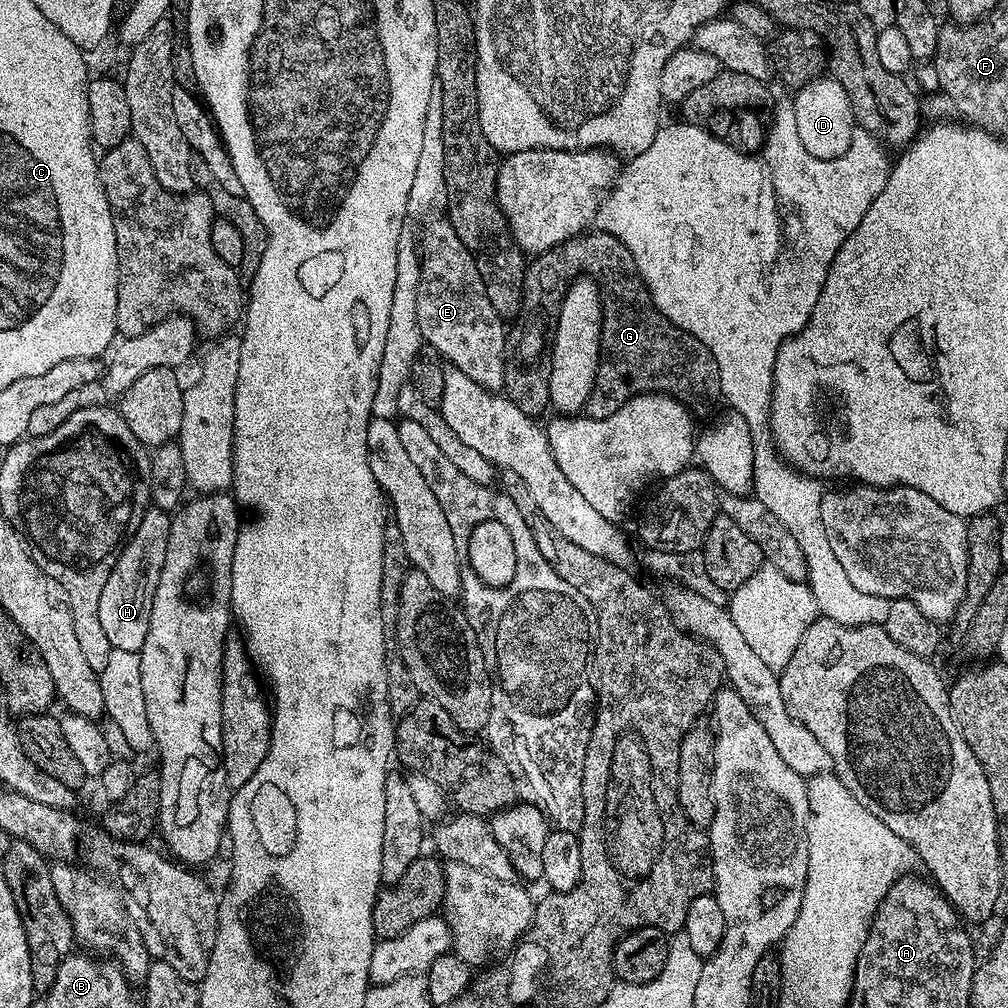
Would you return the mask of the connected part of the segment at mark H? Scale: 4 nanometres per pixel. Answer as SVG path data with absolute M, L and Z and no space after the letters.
M155 506L149 507L137 519L136 529L124 541L124 549L116 560L106 586L98 593L98 622L110 638L112 649L139 652L146 642L146 630L150 630L150 610L154 606L154 594L158 590L158 578L166 562L166 546L170 542L172 516Z

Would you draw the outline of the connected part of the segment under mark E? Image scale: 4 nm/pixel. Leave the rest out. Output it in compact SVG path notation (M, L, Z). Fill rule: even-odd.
M447 218L432 220L418 240L420 285L418 286L418 326L423 343L438 350L451 367L489 390L504 386L504 326L495 312L478 276L470 251L462 244Z

